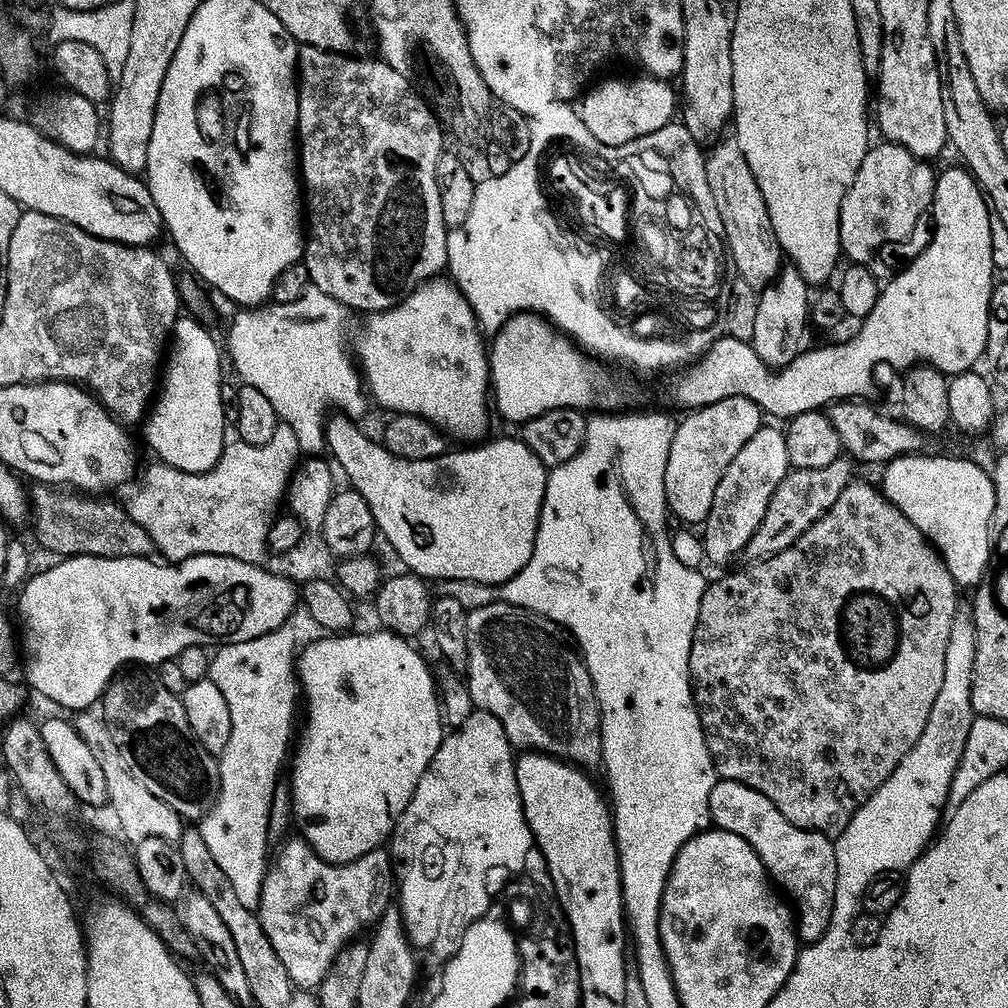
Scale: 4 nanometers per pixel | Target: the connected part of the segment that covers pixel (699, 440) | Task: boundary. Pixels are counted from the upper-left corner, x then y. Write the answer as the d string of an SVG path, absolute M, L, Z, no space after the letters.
M731 396L722 398L722 402L707 404L687 413L688 416L676 425L674 442L670 442L670 458L666 462L664 475L664 493L668 503L668 511L680 519L681 525L703 525L710 514L710 506L714 502L714 490L718 490L718 482L722 482L722 474L726 474L726 466L734 462L734 454L754 438L754 434L762 427L760 407L750 398Z

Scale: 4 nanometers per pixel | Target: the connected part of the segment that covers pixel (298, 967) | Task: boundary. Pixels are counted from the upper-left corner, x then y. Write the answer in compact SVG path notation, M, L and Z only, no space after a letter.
M302 838L295 839L286 841L267 865L258 917L292 984L300 990L316 990L344 945L355 941L367 924L375 925L390 907L394 865L384 846L349 864L331 864L320 859Z

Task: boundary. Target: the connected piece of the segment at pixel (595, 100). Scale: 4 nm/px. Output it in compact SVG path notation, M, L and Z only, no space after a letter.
M647 74L639 75L632 76L629 80L593 83L583 93L579 101L580 108L578 104L578 119L583 122L586 131L594 134L598 142L618 147L643 136L651 137L654 130L666 126L673 119L672 111L676 108L676 98L678 102L677 89L672 89L668 85L671 83L665 79Z

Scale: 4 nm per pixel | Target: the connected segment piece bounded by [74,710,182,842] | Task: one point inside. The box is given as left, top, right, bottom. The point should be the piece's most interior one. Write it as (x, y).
(140, 815)

